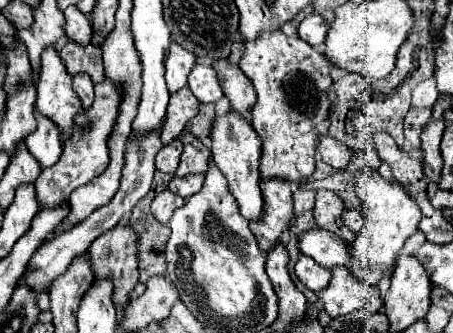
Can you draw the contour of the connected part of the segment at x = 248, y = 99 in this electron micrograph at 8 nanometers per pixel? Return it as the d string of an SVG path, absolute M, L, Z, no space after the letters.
M214 60L212 66L218 68L224 96L230 100L230 110L250 120L250 110L256 102L256 92L250 84L250 78L228 60Z

